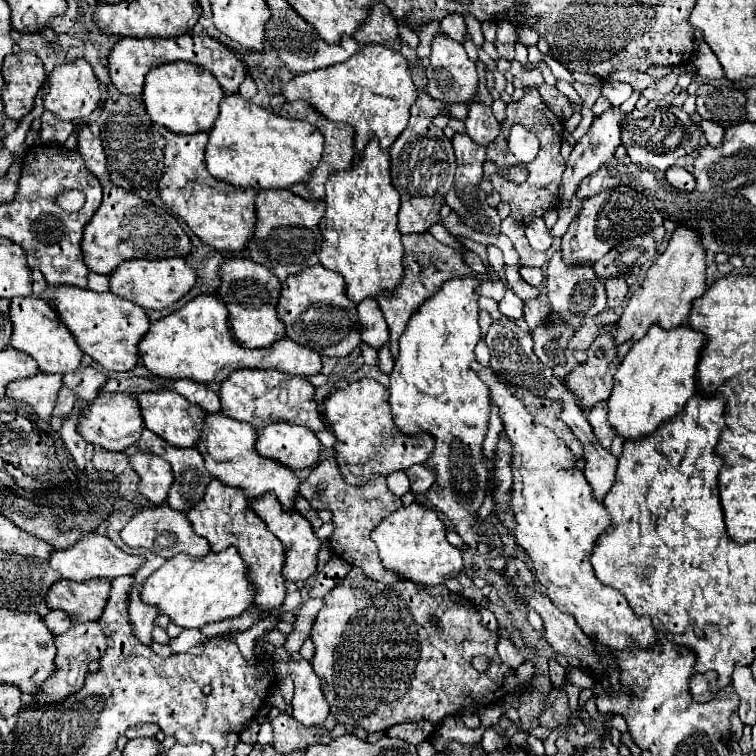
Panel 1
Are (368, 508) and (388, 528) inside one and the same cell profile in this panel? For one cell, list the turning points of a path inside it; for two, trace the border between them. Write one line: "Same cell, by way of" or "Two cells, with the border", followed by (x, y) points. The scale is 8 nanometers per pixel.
Two cells, with the border (400, 580), (393, 575), (393, 572), (383, 567), (379, 559), (377, 546), (373, 543), (370, 534), (386, 516), (389, 516), (403, 506)

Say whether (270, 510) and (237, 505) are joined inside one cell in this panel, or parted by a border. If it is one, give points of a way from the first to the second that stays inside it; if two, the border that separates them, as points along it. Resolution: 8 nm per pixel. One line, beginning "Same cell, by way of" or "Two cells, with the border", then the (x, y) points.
Two cells, with the border (250, 502), (249, 507), (257, 514), (257, 517), (260, 517), (265, 522), (269, 531), (276, 535), (283, 544), (286, 553), (284, 563)

